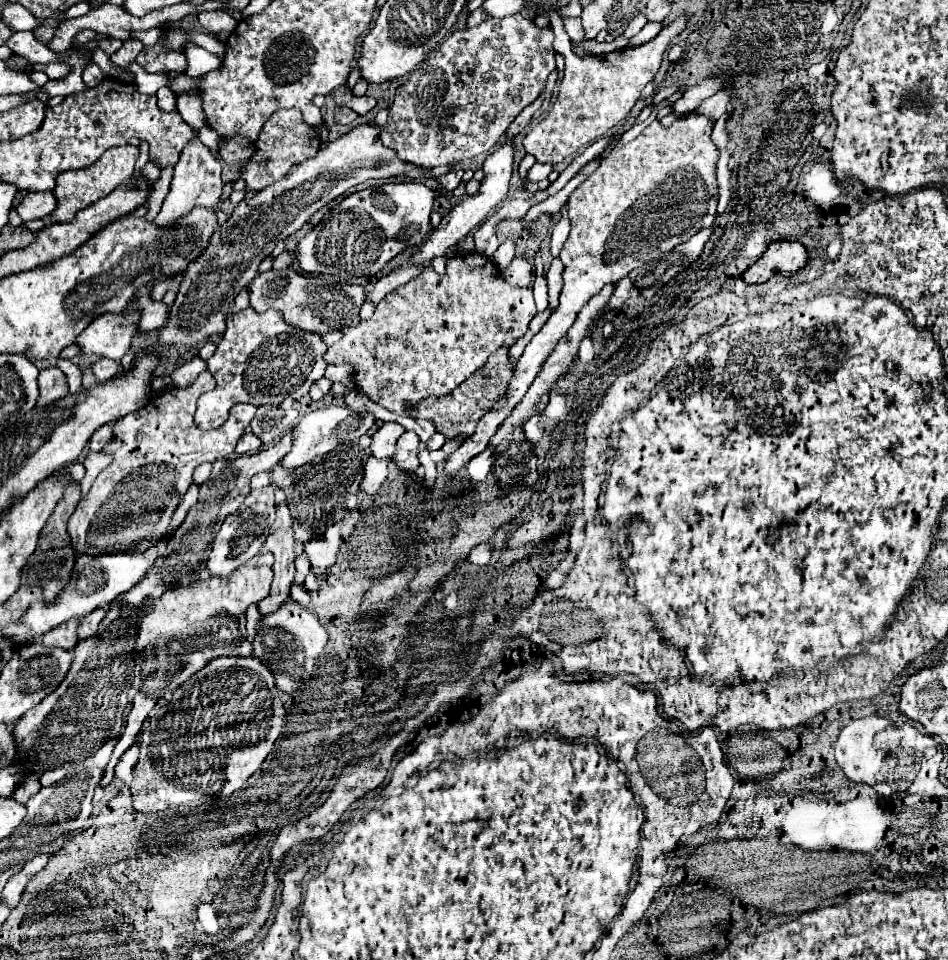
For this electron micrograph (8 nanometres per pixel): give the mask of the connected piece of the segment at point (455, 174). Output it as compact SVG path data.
M450 170L448 174L442 174L442 176L438 176L436 180L438 180L438 184L446 190L446 192L452 192L458 184L460 184L460 180L462 180L462 170Z

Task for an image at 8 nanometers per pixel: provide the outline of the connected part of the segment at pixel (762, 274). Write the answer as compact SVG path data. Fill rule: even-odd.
M778 240L768 246L764 256L750 266L750 270L742 276L746 284L762 284L768 282L774 274L790 276L806 266L810 260L806 248L800 242Z

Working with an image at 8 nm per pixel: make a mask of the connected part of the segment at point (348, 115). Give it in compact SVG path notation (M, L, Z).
M336 108L336 112L334 112L334 120L336 120L336 124L354 124L356 120L358 120L358 114L354 112L354 110L350 110L350 108Z

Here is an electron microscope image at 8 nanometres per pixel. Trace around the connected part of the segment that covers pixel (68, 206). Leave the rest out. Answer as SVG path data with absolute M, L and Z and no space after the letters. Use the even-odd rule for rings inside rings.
M116 146L106 150L106 154L100 156L100 160L94 166L82 168L82 170L68 170L64 174L58 176L56 180L56 200L58 200L58 208L52 212L52 222L70 222L78 210L88 208L92 202L108 196L112 190L116 190L120 186L120 182L124 178L130 178L134 174L134 164L140 156L140 150L136 146Z

